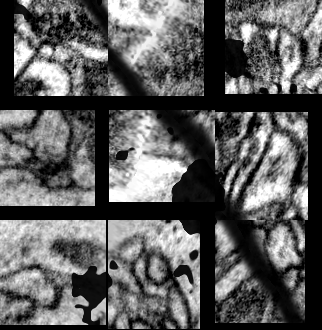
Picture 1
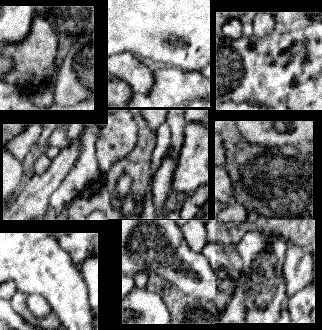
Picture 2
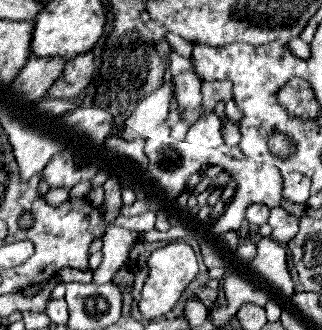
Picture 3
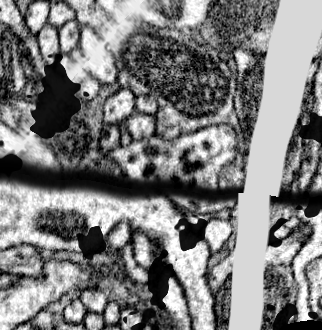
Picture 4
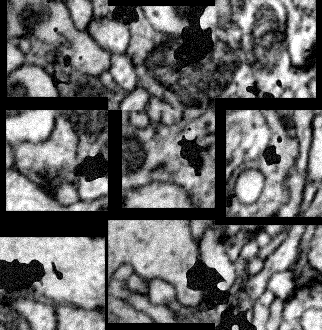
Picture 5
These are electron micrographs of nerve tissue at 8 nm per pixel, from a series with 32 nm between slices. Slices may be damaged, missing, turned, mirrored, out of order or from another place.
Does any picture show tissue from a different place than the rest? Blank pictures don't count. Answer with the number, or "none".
3

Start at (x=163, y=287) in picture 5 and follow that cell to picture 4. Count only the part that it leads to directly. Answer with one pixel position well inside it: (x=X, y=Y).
(x=144, y=250)

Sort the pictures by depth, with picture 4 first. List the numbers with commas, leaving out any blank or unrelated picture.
4, 1, 2, 5

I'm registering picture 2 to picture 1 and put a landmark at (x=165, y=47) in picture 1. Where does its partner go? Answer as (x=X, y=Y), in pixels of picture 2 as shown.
(x=290, y=182)

